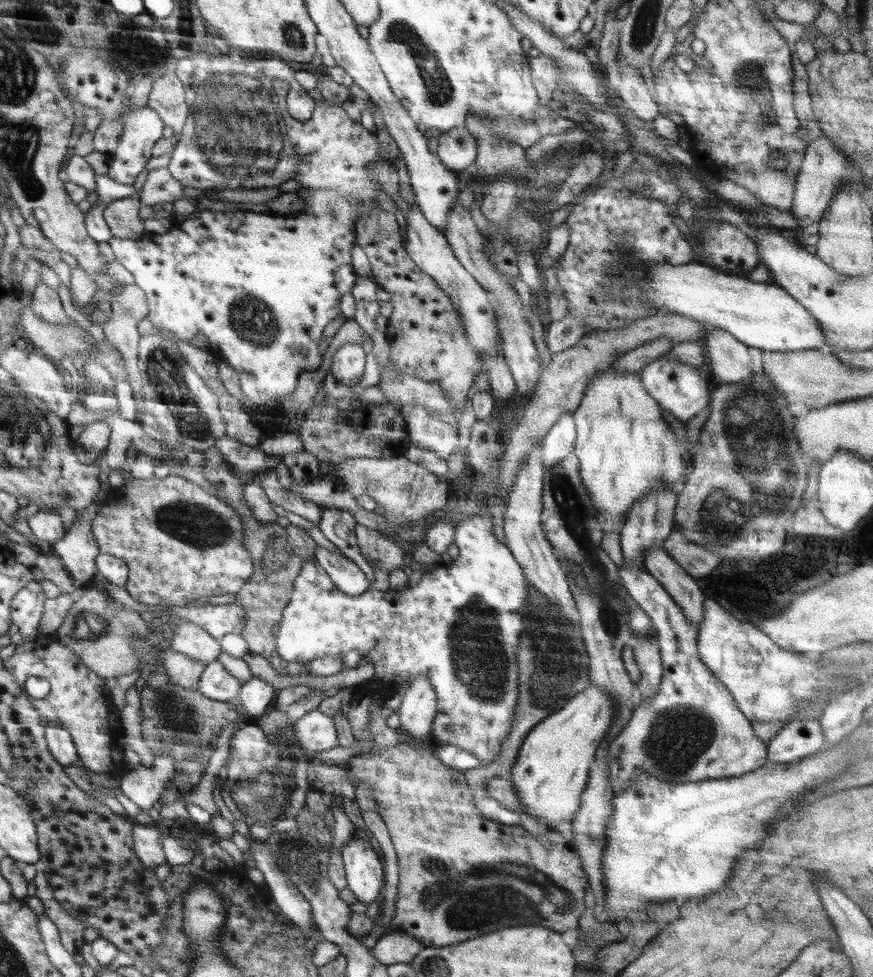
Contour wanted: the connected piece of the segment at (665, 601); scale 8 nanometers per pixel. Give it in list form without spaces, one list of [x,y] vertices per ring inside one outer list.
[[[623,558],[618,573],[629,596],[652,621],[656,631],[663,675],[658,692],[636,705],[630,722],[608,745],[606,763],[608,763],[608,778],[612,783],[613,792],[619,794],[629,784],[633,784],[639,770],[670,784],[686,784],[706,779],[739,777],[767,765],[767,744],[755,735],[752,723],[738,708],[728,688],[723,686],[719,678],[698,658],[696,642],[699,628],[690,624],[690,620],[686,620],[686,615],[674,602],[670,593],[645,567],[634,561],[624,561]]]

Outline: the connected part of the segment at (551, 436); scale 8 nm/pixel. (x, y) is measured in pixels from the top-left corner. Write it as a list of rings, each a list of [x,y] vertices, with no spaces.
[[[564,413],[558,422],[550,428],[543,442],[543,465],[545,470],[548,467],[558,465],[567,457],[575,446],[577,437],[576,424],[574,424],[573,413]]]

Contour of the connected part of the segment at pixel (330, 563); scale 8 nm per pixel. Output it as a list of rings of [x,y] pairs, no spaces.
[[[316,545],[313,558],[327,572],[338,590],[350,596],[358,596],[370,588],[372,580],[369,572],[362,571],[353,560],[338,551]]]

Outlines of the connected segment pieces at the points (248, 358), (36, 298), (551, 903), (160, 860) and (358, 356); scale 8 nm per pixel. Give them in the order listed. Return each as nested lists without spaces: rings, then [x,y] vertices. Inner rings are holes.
[[[276,79],[272,81],[273,91],[277,93],[280,114],[282,114],[286,130],[288,132],[288,143],[294,148],[294,152],[300,156],[300,172],[294,175],[294,181],[301,184],[301,188],[296,192],[297,195],[306,198],[307,208],[299,212],[296,216],[268,216],[268,214],[256,214],[256,212],[215,212],[210,210],[195,211],[187,220],[184,220],[174,230],[168,232],[148,233],[146,232],[140,239],[116,238],[112,237],[107,243],[106,248],[111,256],[122,263],[122,266],[132,274],[135,281],[135,286],[138,286],[144,293],[149,306],[148,318],[154,326],[164,328],[163,333],[172,334],[173,337],[180,340],[188,341],[196,334],[206,336],[209,348],[215,356],[220,356],[220,359],[226,360],[231,364],[239,374],[239,383],[242,389],[244,398],[253,402],[254,411],[263,413],[263,411],[274,411],[278,407],[283,406],[283,399],[289,398],[295,391],[298,384],[298,376],[301,371],[314,372],[321,366],[323,355],[320,354],[318,346],[322,338],[322,331],[330,324],[340,312],[339,302],[340,297],[346,292],[351,292],[358,280],[358,275],[355,273],[352,266],[352,247],[355,241],[355,222],[360,216],[370,214],[378,208],[376,204],[376,190],[381,189],[380,185],[374,179],[374,176],[369,175],[367,166],[376,164],[378,160],[378,142],[376,133],[371,133],[363,127],[356,116],[356,113],[350,110],[346,105],[334,105],[327,102],[315,103],[315,107],[310,117],[310,120],[296,120],[289,114],[289,94],[290,90],[285,80]],[[296,347],[306,349],[307,356],[299,354]]]
[[[39,283],[35,287],[32,297],[31,309],[39,317],[42,317],[42,320],[61,325],[69,324],[69,322],[76,323],[66,315],[59,295],[52,288],[48,288],[46,284]]]
[[[399,741],[394,746],[371,751],[371,753],[357,754],[346,765],[350,768],[353,777],[363,780],[369,786],[378,805],[379,815],[387,826],[391,843],[398,857],[400,883],[395,900],[396,911],[392,922],[388,924],[388,932],[418,937],[423,944],[423,948],[426,948],[456,944],[459,941],[468,940],[468,938],[474,938],[474,936],[484,936],[484,934],[490,934],[490,932],[496,932],[496,930],[502,930],[502,928],[510,928],[510,926],[532,924],[532,926],[545,926],[559,933],[568,930],[568,928],[578,928],[580,917],[584,914],[585,909],[584,888],[589,887],[589,882],[574,844],[562,837],[558,830],[550,830],[543,836],[534,837],[521,825],[503,825],[487,818],[475,807],[473,803],[474,790],[469,789],[463,777],[463,772],[440,764],[440,760],[433,756],[430,751],[410,747],[404,742]]]
[[[138,823],[133,831],[135,851],[146,868],[155,868],[165,864],[166,855],[161,845],[163,831],[157,826]]]
[[[346,343],[339,346],[331,364],[332,374],[344,386],[356,386],[365,373],[365,353],[362,344]]]

